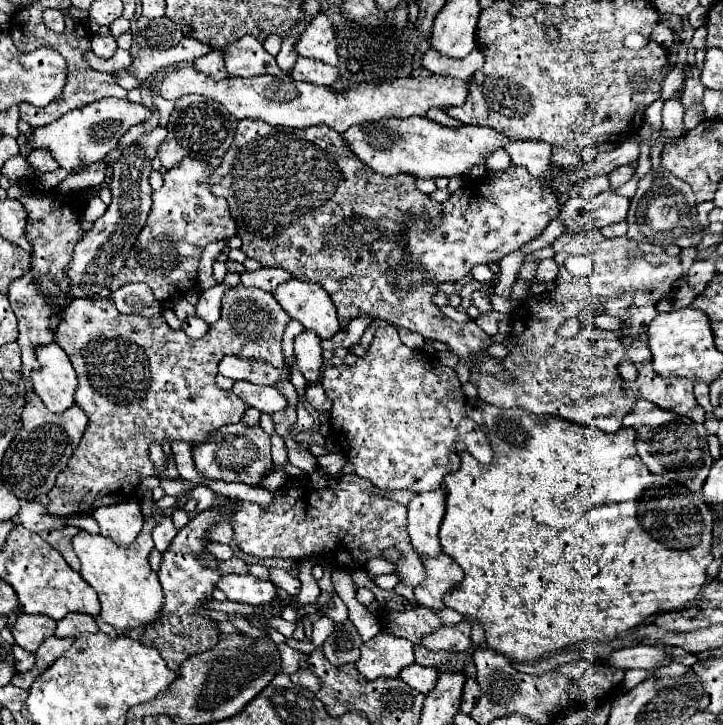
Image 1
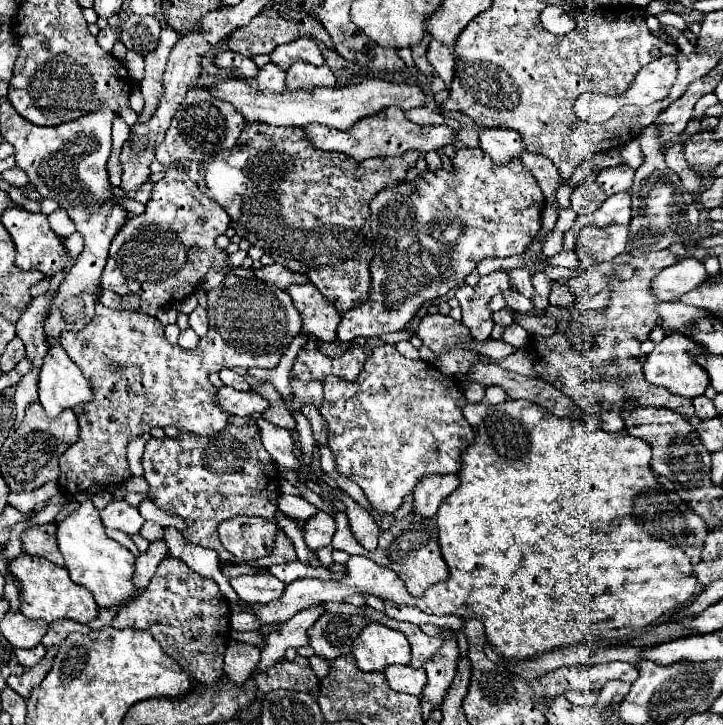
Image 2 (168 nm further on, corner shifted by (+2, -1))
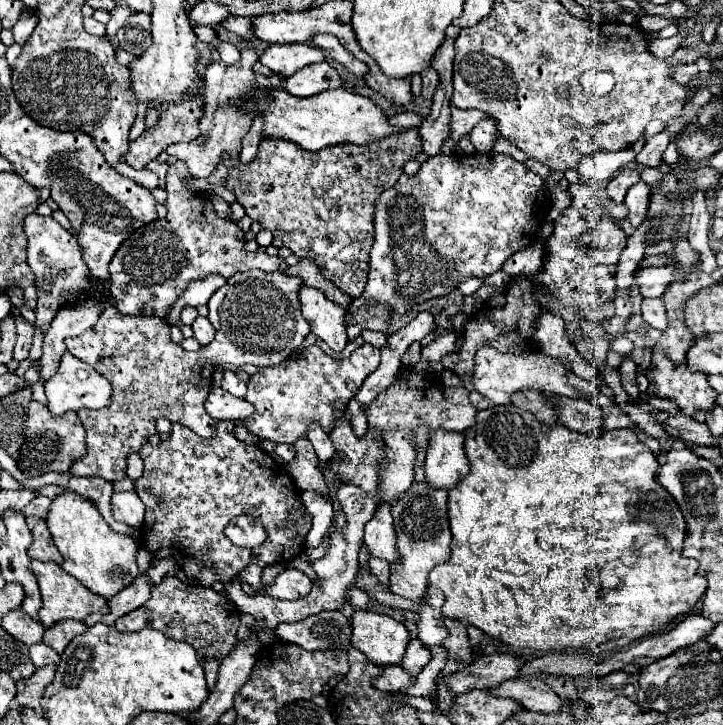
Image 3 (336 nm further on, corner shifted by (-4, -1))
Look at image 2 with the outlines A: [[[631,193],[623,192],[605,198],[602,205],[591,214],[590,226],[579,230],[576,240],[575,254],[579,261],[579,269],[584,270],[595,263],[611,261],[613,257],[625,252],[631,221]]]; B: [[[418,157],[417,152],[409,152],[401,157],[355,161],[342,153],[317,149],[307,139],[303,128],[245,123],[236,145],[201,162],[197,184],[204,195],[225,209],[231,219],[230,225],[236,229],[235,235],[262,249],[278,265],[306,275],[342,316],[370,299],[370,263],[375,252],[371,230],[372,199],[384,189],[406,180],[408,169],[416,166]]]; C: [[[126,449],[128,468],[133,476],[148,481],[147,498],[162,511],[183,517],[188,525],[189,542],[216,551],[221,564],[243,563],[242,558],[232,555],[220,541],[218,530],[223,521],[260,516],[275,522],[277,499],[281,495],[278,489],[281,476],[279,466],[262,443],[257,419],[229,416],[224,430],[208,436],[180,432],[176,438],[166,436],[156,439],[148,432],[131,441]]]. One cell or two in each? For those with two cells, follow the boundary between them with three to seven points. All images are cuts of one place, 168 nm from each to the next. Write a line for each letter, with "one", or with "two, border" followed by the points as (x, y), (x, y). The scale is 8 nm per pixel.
A: two, border (590, 226), (603, 227), (609, 224), (625, 224), (628, 226)
B: one
C: two, border (151, 437), (145, 443), (141, 457), (144, 477)

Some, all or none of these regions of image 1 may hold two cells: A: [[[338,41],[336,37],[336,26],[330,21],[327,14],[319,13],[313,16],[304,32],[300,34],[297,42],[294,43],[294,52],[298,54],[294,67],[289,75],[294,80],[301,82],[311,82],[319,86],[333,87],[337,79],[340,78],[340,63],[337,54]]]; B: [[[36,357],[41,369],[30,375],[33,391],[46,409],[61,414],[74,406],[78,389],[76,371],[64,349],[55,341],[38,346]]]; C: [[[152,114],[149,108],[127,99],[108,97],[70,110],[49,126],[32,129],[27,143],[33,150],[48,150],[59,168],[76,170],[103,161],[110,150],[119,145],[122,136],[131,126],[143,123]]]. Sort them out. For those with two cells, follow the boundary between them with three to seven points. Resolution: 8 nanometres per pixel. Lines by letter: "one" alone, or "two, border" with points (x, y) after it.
A: two, border (299, 57), (313, 57), (324, 63), (339, 66)
B: one
C: one

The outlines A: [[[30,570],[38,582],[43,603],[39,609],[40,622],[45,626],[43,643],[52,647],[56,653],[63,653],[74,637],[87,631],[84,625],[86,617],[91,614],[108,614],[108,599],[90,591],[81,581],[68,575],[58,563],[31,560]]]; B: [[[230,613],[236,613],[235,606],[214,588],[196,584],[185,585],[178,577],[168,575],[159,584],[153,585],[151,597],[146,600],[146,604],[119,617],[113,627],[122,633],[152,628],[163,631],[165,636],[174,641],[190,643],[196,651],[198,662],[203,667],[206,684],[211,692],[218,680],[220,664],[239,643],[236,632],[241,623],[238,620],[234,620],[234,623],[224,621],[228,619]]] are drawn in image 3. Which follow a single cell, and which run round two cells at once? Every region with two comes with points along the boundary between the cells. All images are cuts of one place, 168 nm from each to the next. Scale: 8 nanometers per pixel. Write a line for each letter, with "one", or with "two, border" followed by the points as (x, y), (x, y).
A: two, border (83, 622), (73, 618), (65, 618), (45, 628)
B: one

